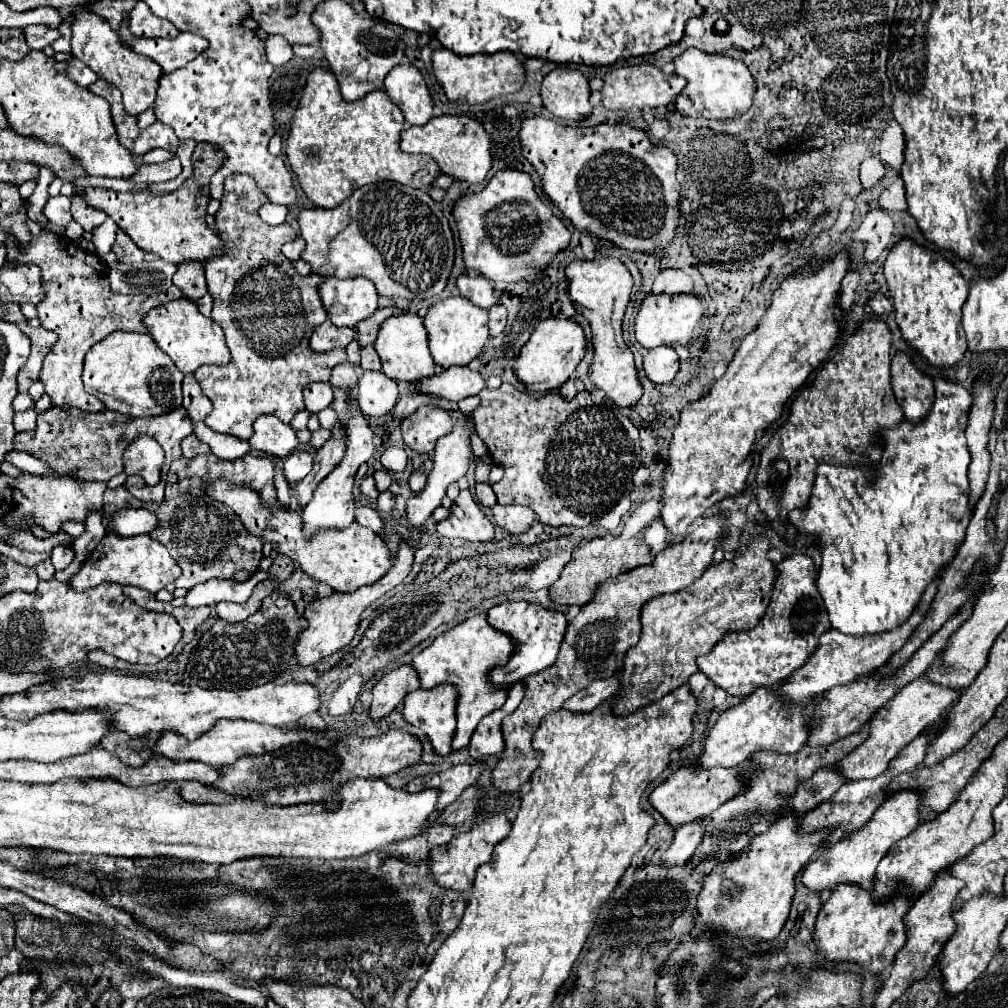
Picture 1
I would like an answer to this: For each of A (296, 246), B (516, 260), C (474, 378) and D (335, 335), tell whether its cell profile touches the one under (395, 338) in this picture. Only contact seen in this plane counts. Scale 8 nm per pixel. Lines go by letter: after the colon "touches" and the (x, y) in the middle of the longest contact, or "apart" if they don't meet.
A: apart
B: apart
C: touches (424, 377)
D: apart

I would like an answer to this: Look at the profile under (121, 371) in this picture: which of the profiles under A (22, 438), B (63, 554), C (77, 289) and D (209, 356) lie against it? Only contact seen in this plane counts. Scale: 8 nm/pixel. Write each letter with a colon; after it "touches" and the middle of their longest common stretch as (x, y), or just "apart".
A: touches (155, 415)
B: apart
C: touches (91, 347)
D: touches (165, 353)

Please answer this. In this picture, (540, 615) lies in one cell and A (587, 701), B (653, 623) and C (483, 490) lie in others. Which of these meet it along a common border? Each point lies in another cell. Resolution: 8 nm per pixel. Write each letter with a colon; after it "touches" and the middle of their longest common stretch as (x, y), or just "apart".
A: apart
B: apart
C: apart

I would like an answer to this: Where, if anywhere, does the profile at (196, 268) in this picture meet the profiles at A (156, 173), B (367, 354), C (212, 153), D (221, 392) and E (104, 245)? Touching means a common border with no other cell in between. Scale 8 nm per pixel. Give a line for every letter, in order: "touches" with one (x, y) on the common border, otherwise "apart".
A: apart
B: apart
C: touches (189, 261)
D: touches (205, 277)
E: apart

